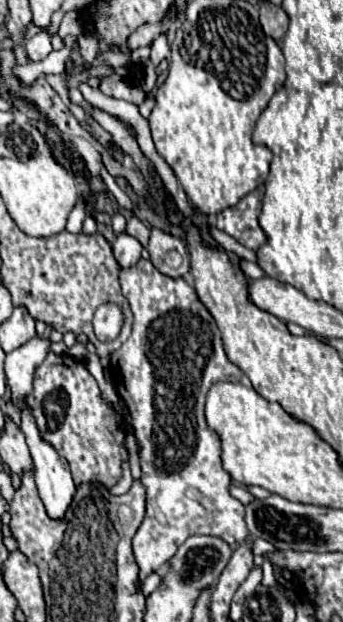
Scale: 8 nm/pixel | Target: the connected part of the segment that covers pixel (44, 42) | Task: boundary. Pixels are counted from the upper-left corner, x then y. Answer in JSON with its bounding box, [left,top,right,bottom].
[26,30,52,62]

